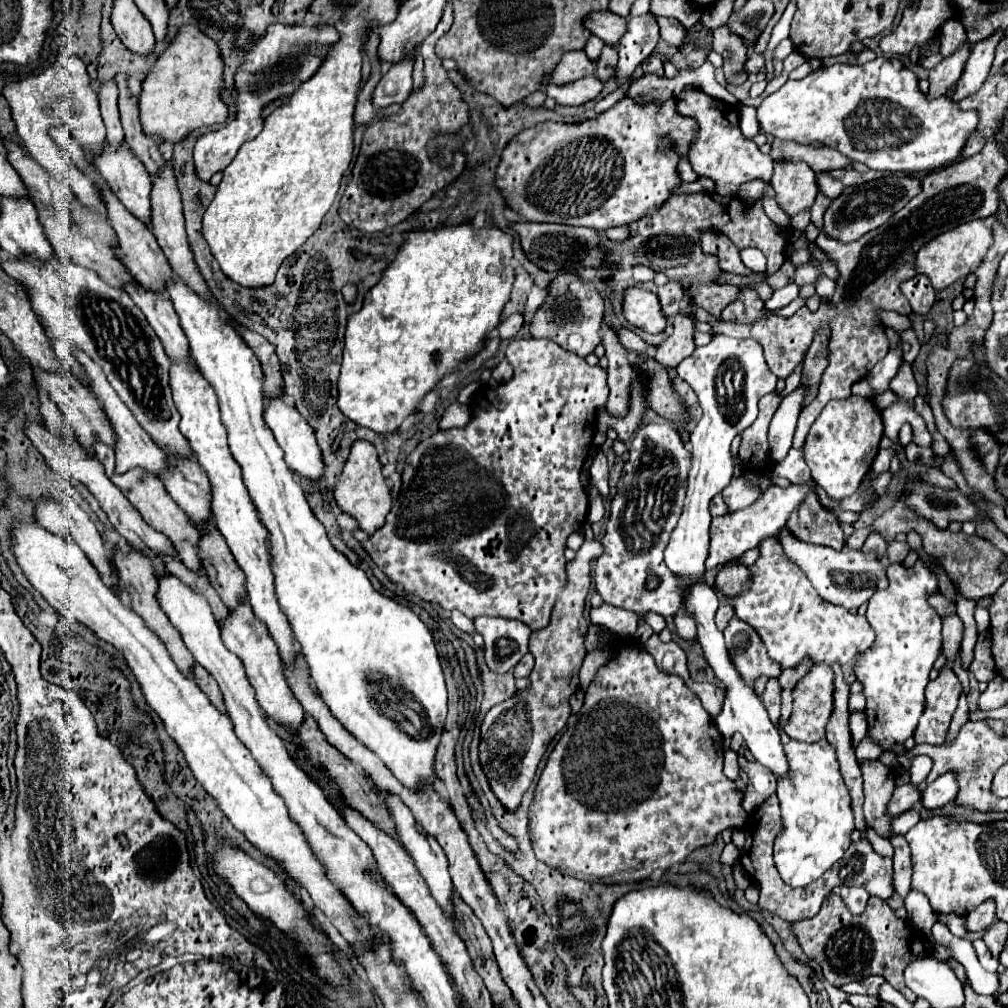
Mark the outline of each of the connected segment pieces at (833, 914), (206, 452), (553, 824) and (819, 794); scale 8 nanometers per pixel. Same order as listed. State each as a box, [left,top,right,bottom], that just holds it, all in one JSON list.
[[793,894,925,1002],[171,362,297,668],[529,648,747,884],[775,740,855,886]]

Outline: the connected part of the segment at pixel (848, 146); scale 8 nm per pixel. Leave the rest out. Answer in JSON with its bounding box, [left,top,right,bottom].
[757,58,979,174]

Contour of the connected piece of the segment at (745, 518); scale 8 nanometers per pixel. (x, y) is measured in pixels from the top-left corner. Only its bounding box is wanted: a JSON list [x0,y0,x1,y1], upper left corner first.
[723,480,815,558]

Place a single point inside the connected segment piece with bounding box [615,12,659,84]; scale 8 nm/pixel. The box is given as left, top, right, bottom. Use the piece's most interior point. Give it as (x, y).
(642, 35)

